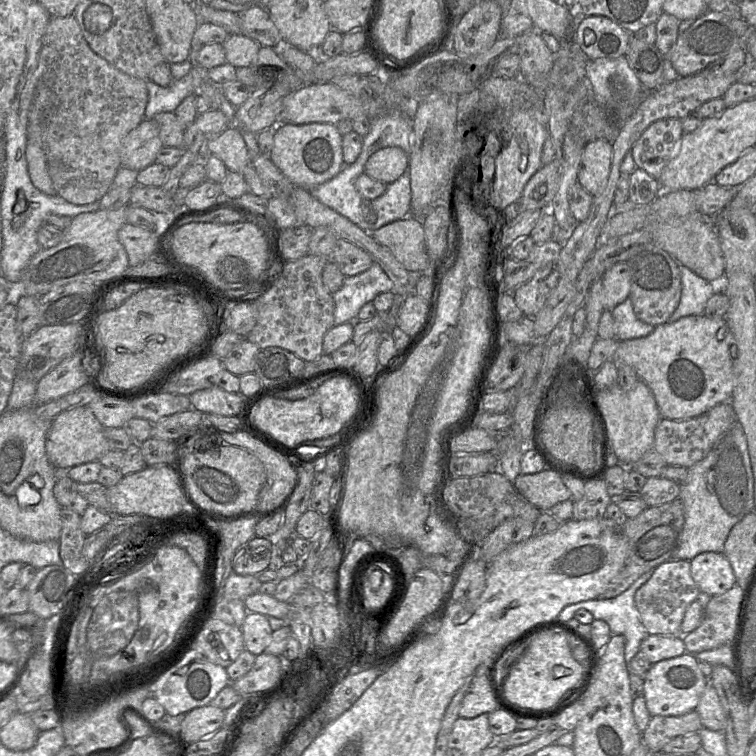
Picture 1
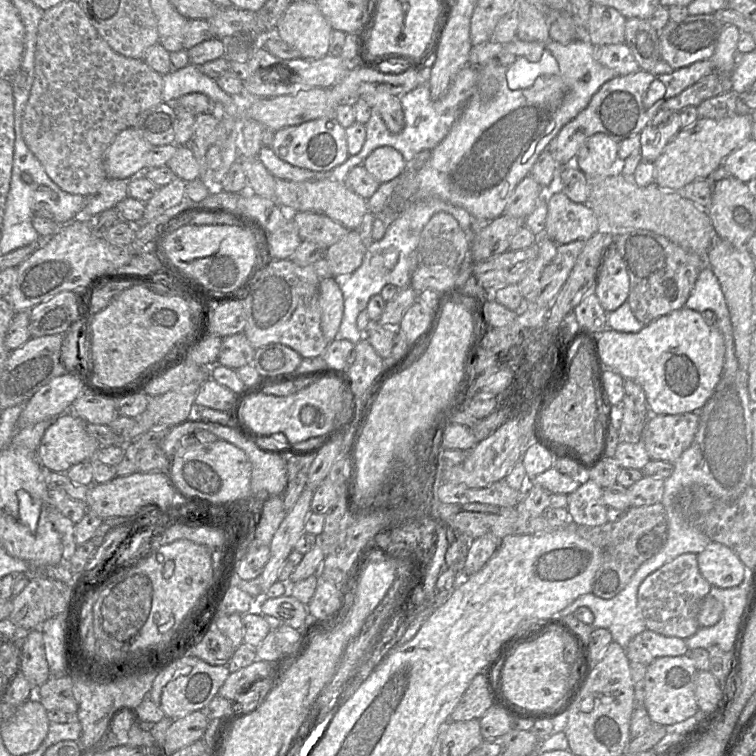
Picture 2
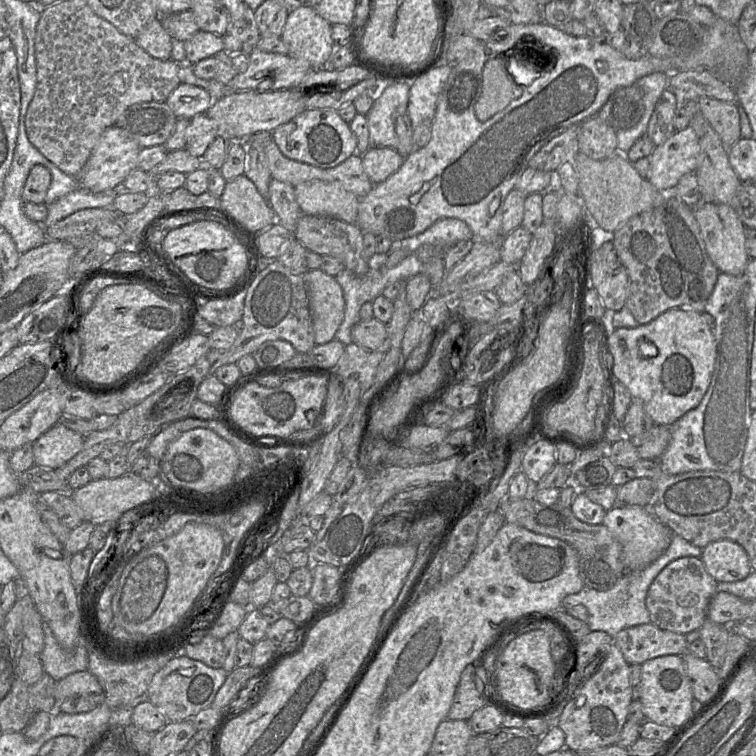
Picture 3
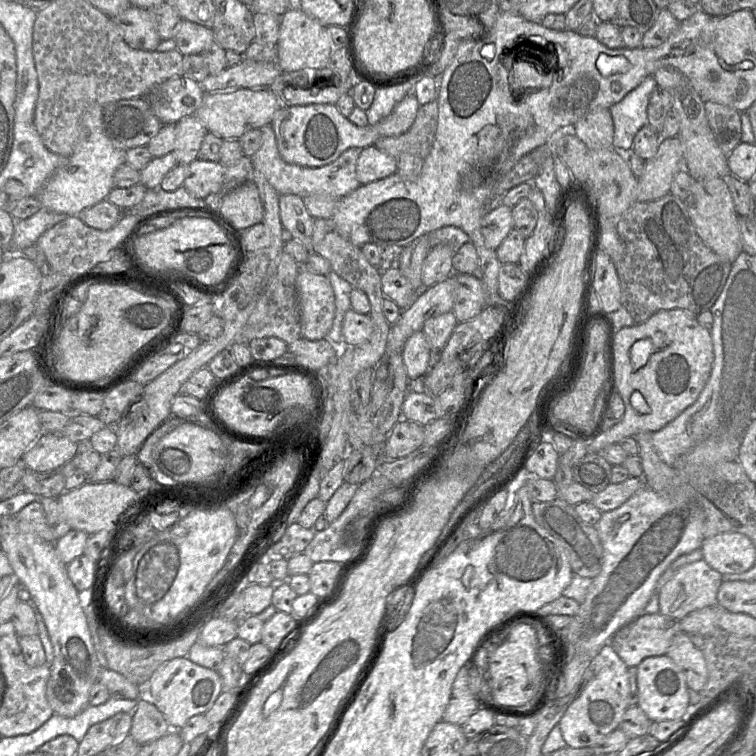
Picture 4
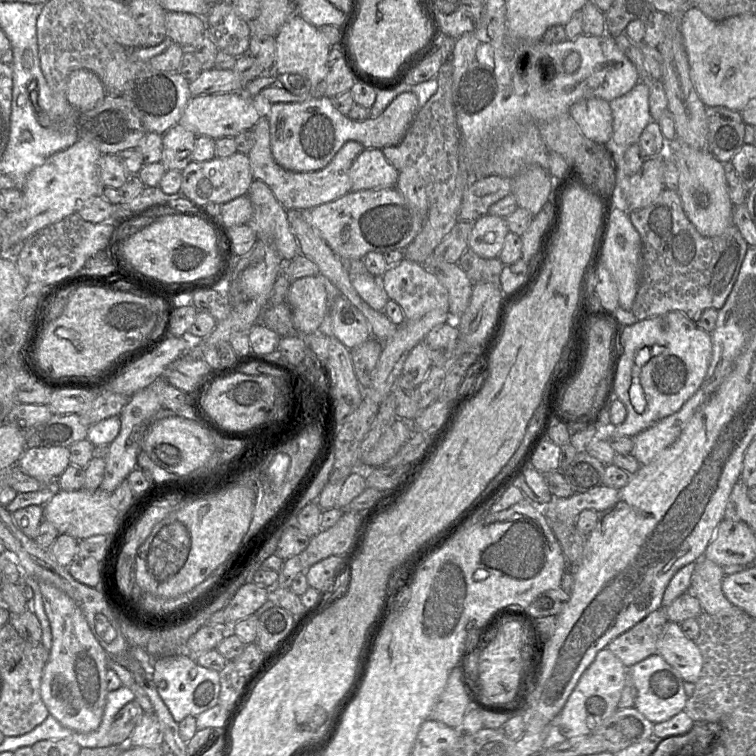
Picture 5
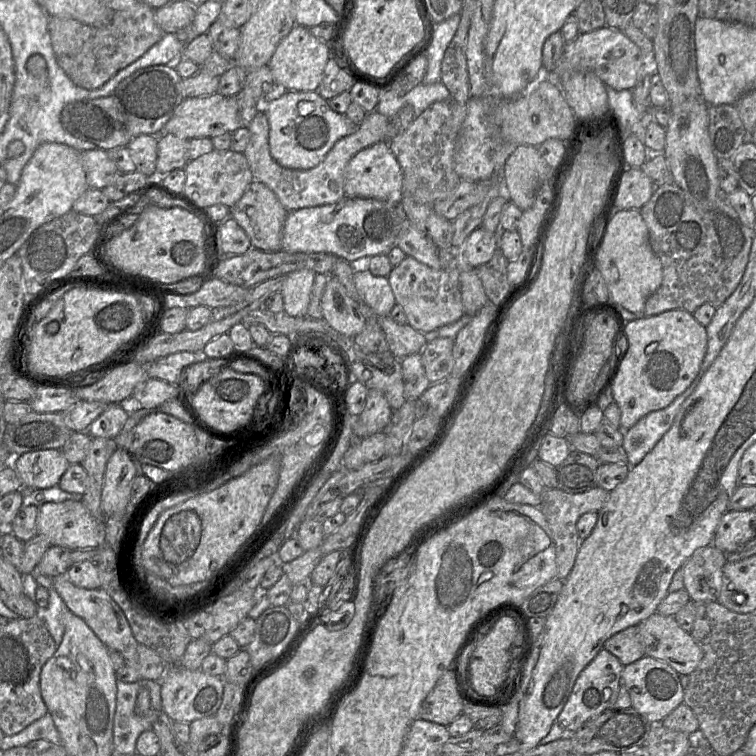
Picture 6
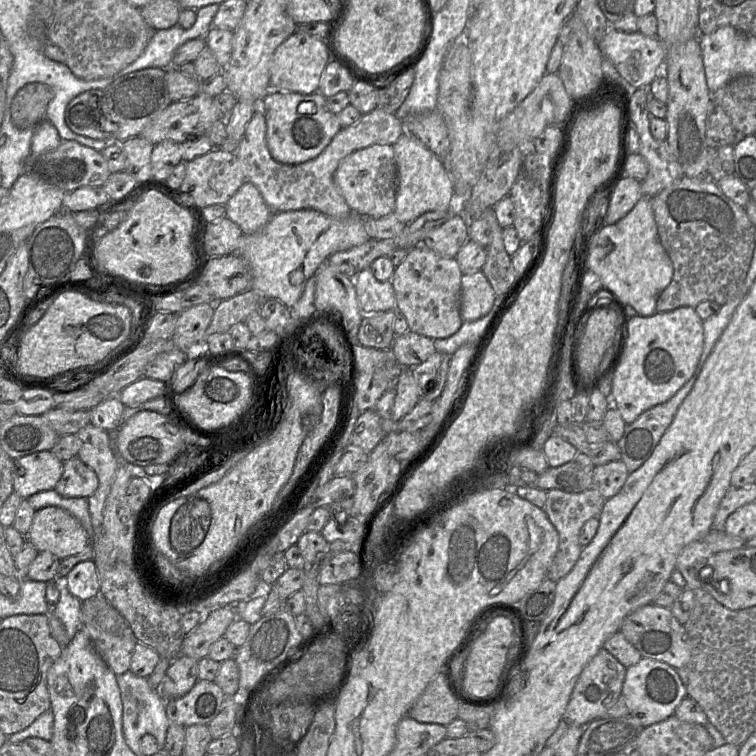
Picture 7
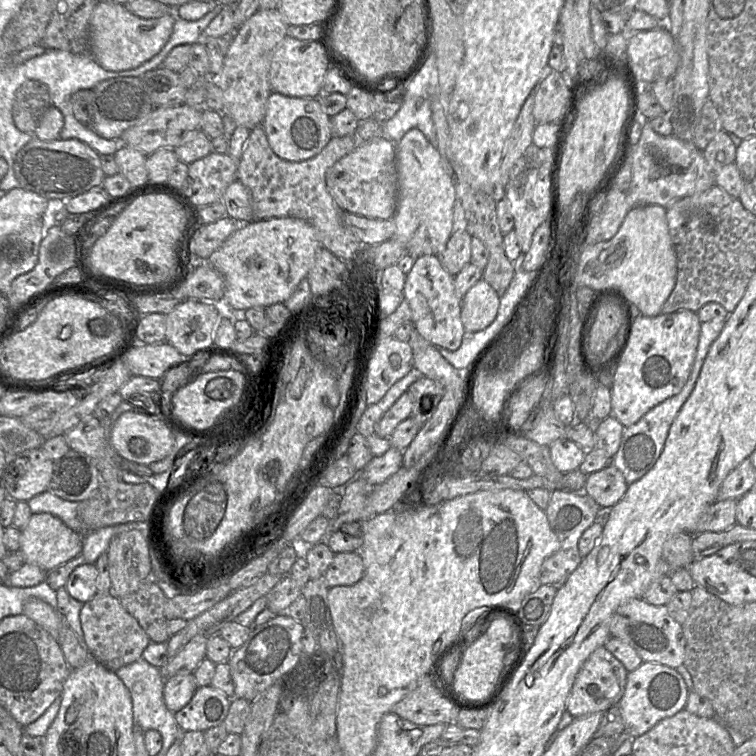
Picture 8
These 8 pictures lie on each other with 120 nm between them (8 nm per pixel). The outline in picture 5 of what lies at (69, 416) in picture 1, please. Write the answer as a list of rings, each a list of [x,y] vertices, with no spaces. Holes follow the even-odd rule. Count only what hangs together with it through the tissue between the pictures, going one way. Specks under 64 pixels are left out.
[[[61,446],[27,448],[17,465],[40,482],[51,483],[70,465],[70,452]]]

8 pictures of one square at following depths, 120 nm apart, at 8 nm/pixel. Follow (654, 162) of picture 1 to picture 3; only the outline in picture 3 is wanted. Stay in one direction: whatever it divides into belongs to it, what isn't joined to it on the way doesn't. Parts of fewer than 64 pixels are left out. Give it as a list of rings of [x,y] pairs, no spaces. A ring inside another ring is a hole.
[[[666,89],[656,103],[650,118],[647,135],[657,147],[675,133],[673,119],[678,107],[678,96]]]

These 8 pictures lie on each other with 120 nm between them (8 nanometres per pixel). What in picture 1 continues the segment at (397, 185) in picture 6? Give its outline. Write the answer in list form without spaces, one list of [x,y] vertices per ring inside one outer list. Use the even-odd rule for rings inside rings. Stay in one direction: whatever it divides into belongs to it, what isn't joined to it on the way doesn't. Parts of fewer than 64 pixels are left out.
[[[388,146],[377,150],[368,158],[364,173],[375,180],[390,184],[396,181],[408,166],[408,154],[398,146]]]

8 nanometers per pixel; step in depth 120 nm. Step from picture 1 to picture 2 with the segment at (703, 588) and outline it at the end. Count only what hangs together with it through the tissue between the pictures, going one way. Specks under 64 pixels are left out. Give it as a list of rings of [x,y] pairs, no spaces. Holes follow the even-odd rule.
[[[710,542],[697,555],[697,562],[701,575],[711,586],[732,588],[749,577],[749,571],[738,555],[718,542]]]

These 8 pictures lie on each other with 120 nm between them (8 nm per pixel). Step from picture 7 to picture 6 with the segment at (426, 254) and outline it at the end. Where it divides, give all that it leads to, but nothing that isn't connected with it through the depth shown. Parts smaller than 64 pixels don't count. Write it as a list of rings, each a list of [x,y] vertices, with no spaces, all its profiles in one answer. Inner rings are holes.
[[[410,256],[392,268],[388,281],[396,304],[403,308],[412,328],[421,333],[431,333],[461,318],[464,314],[459,281],[461,270],[436,270]]]

